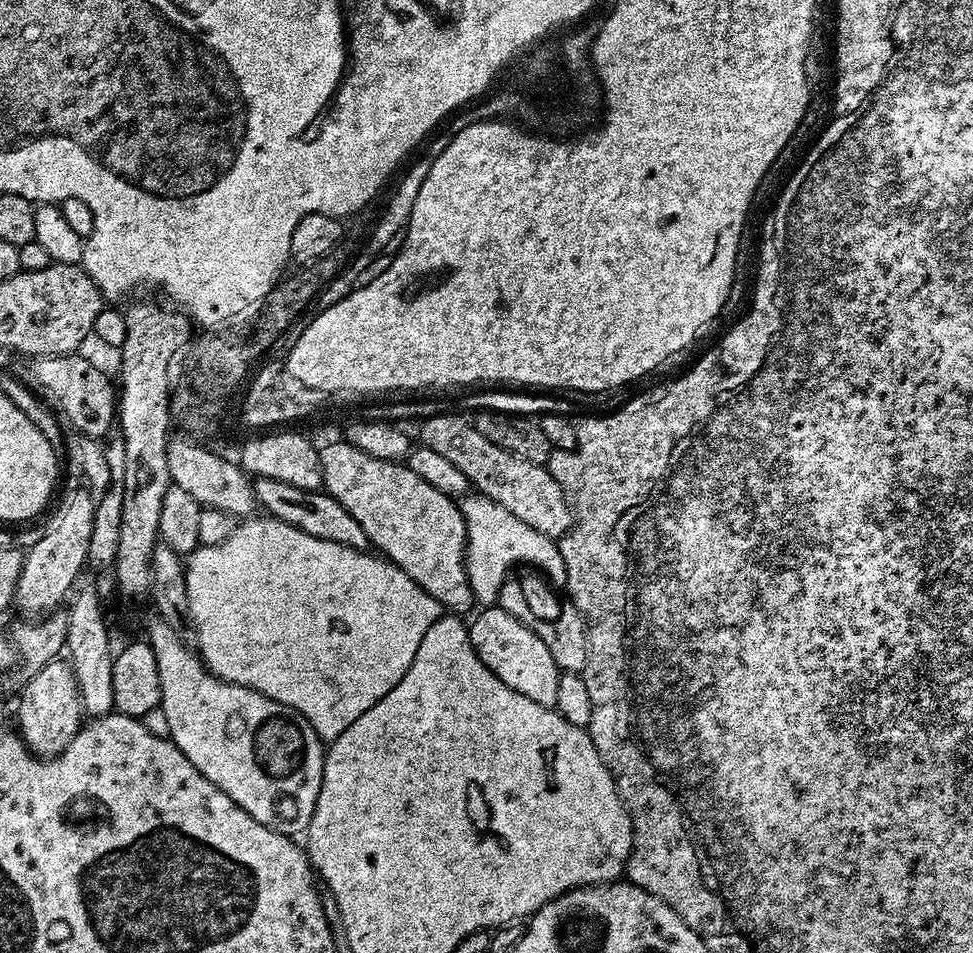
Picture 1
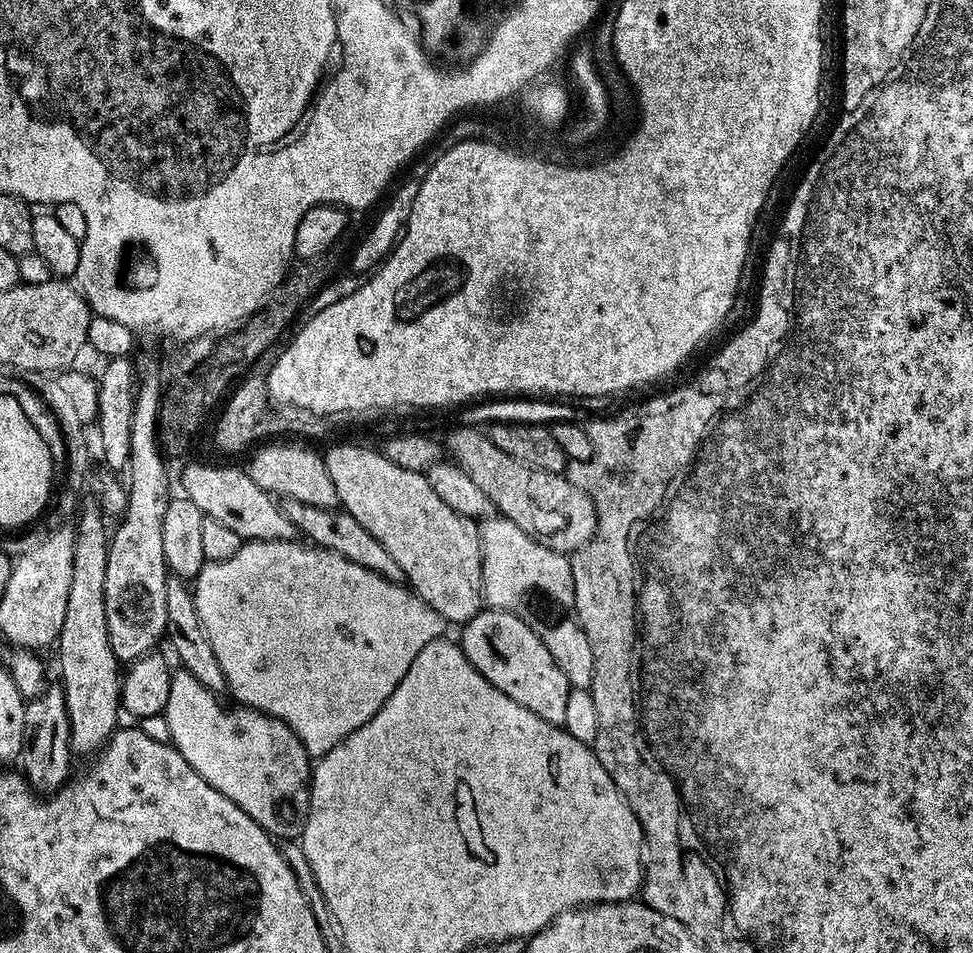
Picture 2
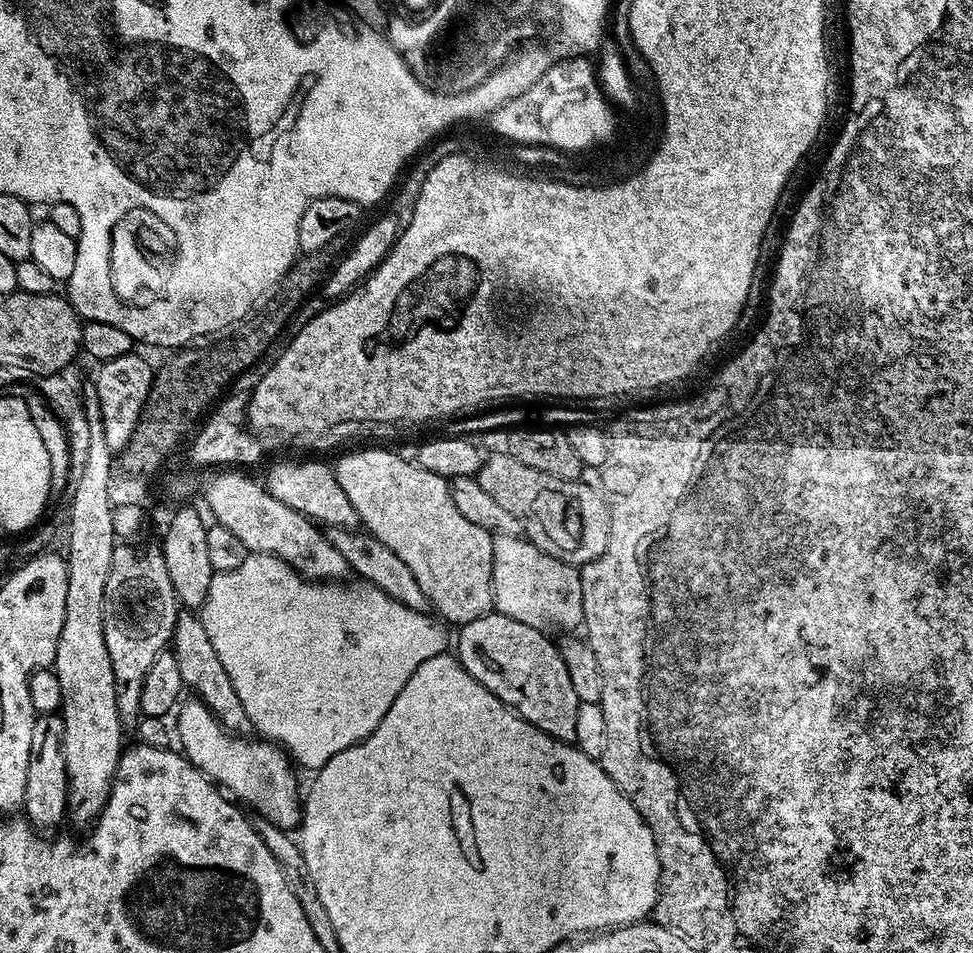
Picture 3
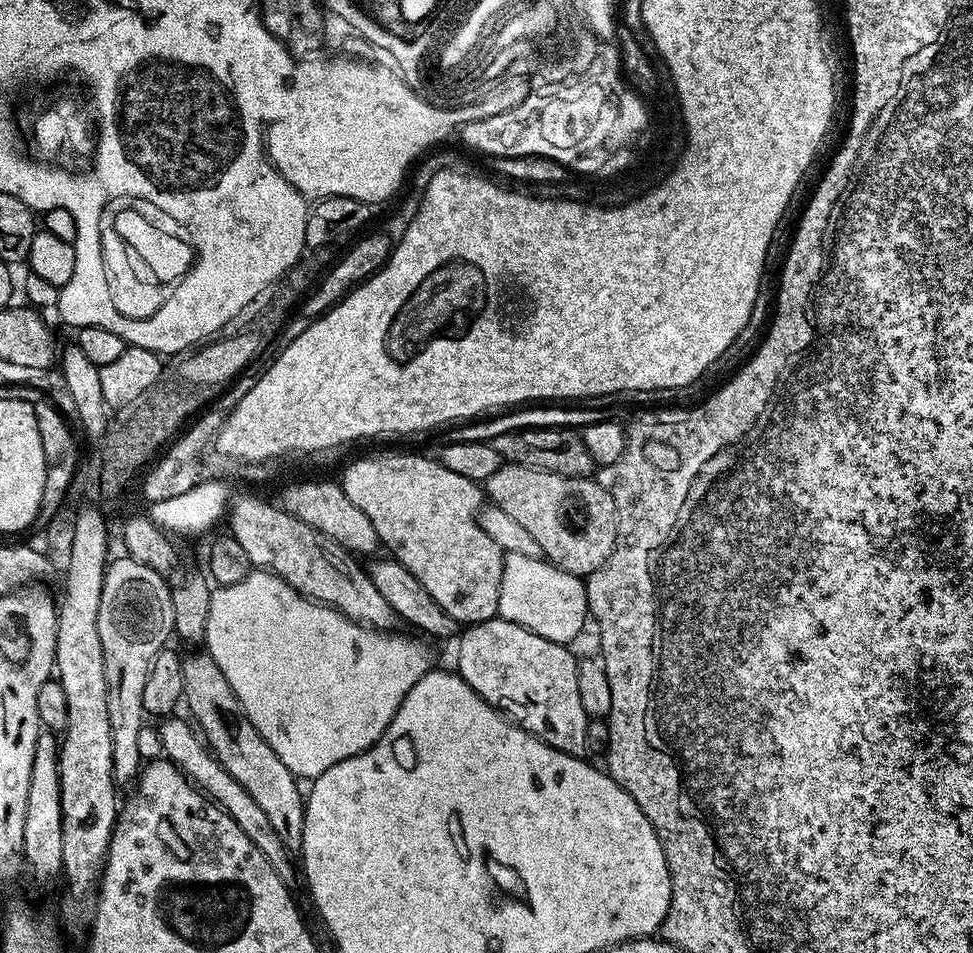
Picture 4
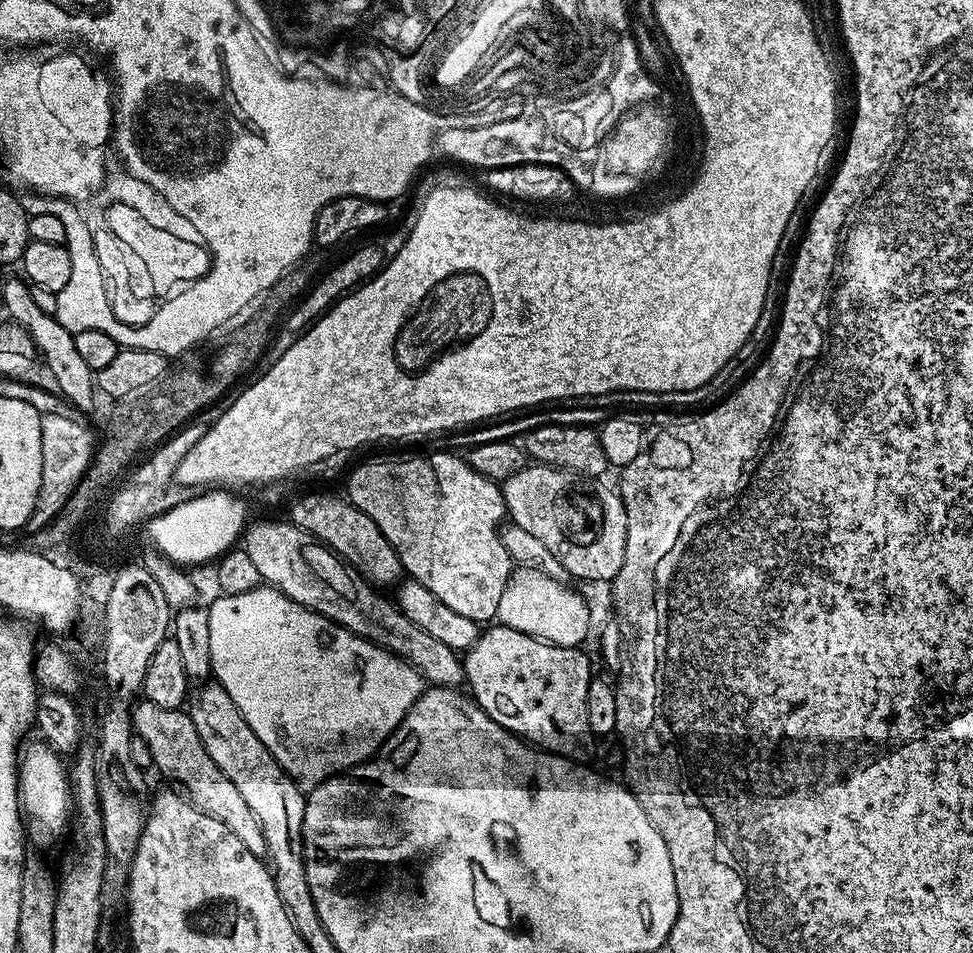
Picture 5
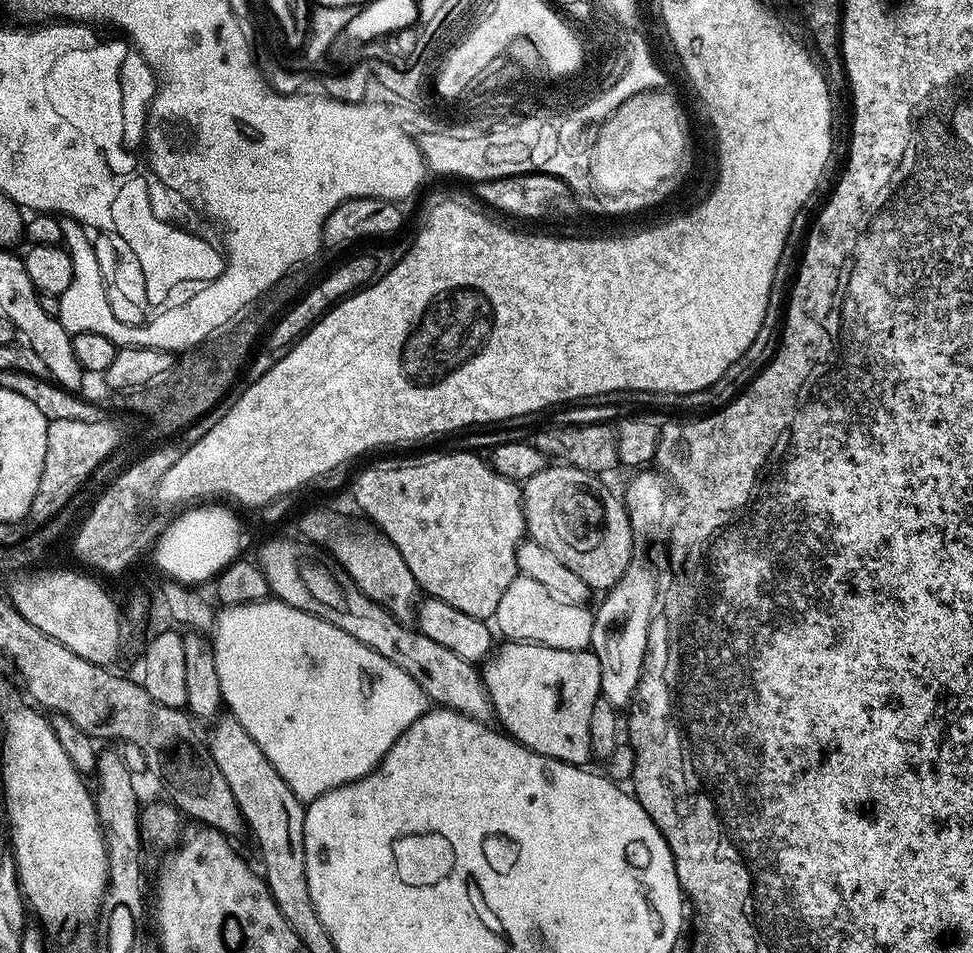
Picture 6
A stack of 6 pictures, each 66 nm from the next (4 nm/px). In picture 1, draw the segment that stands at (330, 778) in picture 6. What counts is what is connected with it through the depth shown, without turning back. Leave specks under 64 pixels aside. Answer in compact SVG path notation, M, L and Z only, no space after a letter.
M275 518L256 519L245 519L236 527L234 534L226 538L226 542L218 546L201 546L187 557L184 577L186 598L190 598L190 624L194 632L196 628L195 647L203 659L204 667L219 680L246 686L258 694L266 694L266 698L274 698L274 702L295 708L307 718L310 726L314 726L321 740L331 742L338 738L338 734L342 734L342 730L346 730L346 726L358 722L358 718L362 718L370 706L374 706L383 696L390 694L394 686L398 686L406 670L410 670L410 662L414 662L414 654L418 654L418 645L422 643L426 630L430 630L430 626L434 626L434 622L438 622L442 615L440 603L430 598L430 594L426 594L426 590L422 590L414 578L410 578L383 555L314 538Z

